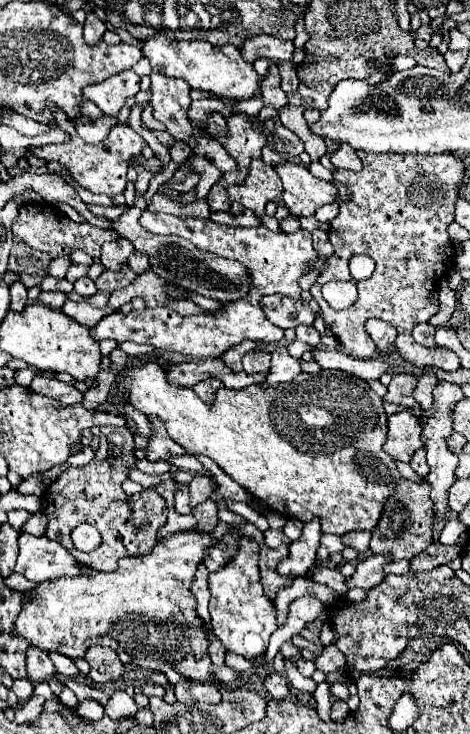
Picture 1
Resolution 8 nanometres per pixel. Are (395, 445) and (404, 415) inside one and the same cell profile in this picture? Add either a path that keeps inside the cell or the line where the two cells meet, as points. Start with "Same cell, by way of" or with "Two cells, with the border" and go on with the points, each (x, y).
Same cell, by way of (403, 430)

